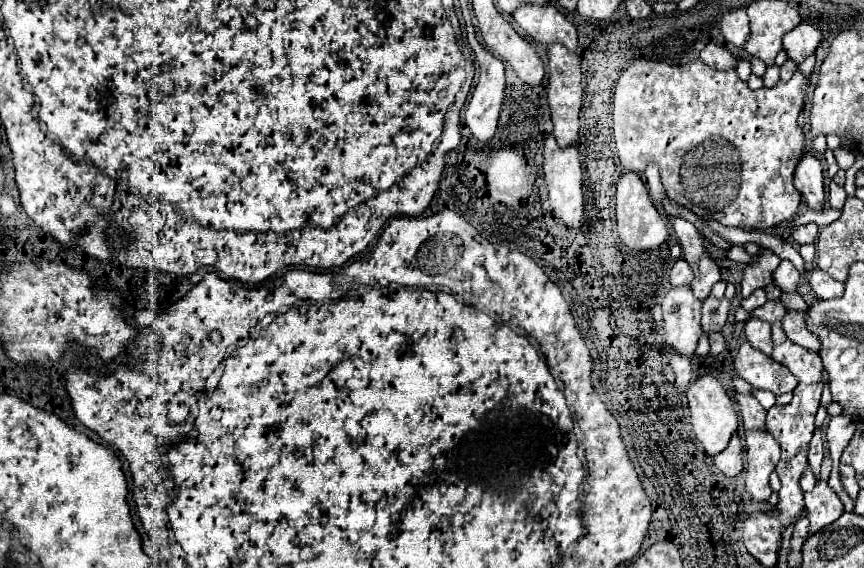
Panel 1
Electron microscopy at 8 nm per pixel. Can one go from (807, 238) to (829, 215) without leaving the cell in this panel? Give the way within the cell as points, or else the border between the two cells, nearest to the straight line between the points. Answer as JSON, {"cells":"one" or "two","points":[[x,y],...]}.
{"cells":"two","points":[[792,236],[794,236],[795,230],[799,226],[805,226],[805,224],[816,224],[818,227],[821,228]]}

